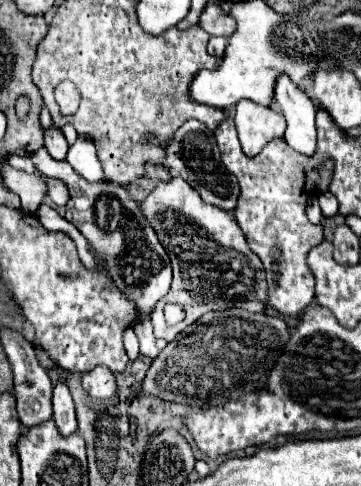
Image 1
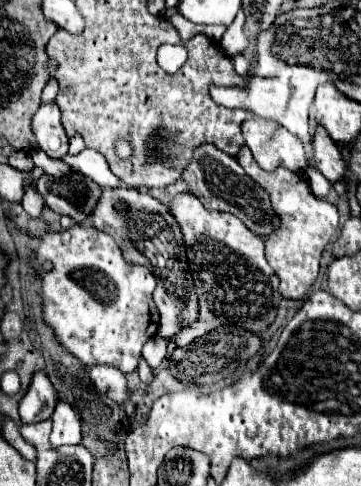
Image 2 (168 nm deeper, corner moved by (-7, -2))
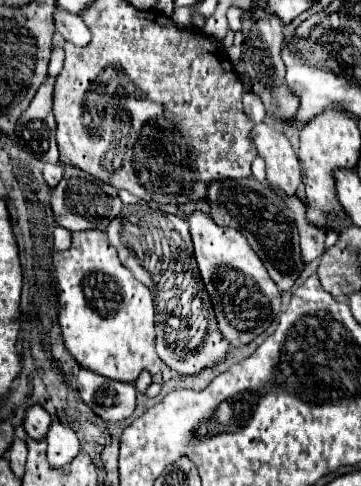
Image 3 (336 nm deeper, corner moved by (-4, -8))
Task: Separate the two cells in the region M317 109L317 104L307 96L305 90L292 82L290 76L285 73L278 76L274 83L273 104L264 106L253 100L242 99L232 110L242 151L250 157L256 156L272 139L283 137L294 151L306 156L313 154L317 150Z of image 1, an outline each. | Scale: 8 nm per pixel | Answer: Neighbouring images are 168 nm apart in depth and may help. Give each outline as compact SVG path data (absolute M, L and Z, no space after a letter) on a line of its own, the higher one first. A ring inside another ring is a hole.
M285 73L274 83L273 104L287 121L283 134L286 142L294 151L313 154L317 150L317 104Z
M242 99L232 115L242 151L250 157L261 153L272 139L283 137L287 126L285 116L274 104L264 106Z

